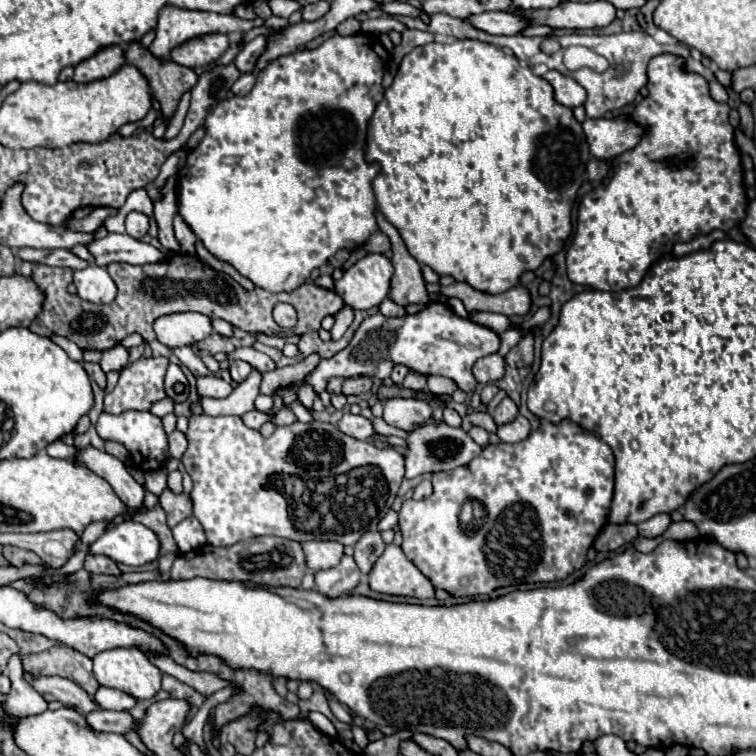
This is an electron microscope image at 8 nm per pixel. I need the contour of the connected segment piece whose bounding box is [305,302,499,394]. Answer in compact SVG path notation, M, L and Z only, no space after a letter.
M429 302L417 314L405 314L401 318L387 318L381 312L367 316L357 328L351 344L329 360L321 360L315 372L311 372L305 382L315 388L317 394L325 390L327 382L335 376L375 376L387 378L395 364L407 364L419 374L437 374L451 378L467 394L475 392L477 380L471 374L475 360L499 350L499 336L489 328L475 324L469 318L457 316L445 302Z

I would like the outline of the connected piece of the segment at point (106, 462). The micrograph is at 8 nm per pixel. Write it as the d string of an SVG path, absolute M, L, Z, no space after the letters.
M89 446L85 450L79 450L77 452L77 460L81 460L97 476L107 480L111 484L111 488L115 490L115 494L121 498L121 502L127 508L131 508L131 510L139 510L141 508L145 490L127 472L127 468L123 466L121 460L117 460L115 456L111 456L107 452L101 452L101 450L93 448L93 446Z

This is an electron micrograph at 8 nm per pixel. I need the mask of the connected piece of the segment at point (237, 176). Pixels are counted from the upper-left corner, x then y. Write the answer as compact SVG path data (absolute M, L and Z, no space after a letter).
M331 36L315 50L297 50L295 54L285 54L269 62L259 74L257 84L247 96L231 96L221 100L205 118L205 138L199 146L187 154L185 166L179 170L179 214L193 228L197 238L205 244L205 248L223 262L235 266L245 278L249 278L255 286L269 292L291 292L305 284L315 268L325 264L337 250L341 248L357 248L367 242L371 234L379 230L375 220L375 194L371 188L373 178L377 176L377 166L365 160L365 142L367 142L367 124L379 104L383 100L383 66L387 60L387 50L379 42L377 36Z

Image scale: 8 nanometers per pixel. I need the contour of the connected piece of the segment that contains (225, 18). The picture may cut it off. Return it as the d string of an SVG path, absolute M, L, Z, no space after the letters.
M165 6L159 12L159 24L155 30L155 40L149 46L149 52L159 58L161 62L169 60L169 54L173 48L181 46L183 42L197 38L197 36L205 36L205 34L213 34L213 32L223 32L223 34L231 34L231 32L247 32L253 28L253 20L243 20L239 16L229 16L229 14L217 14L217 12L203 12L203 10L181 10L175 6Z

